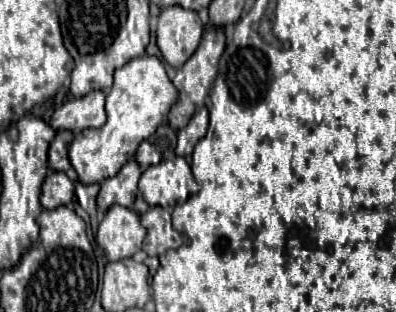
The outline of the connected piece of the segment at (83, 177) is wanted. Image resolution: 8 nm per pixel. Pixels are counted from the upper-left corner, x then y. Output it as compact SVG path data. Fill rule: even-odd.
M145 54L129 60L123 68L119 68L105 98L107 122L101 128L83 130L79 136L75 136L69 148L69 160L79 174L79 180L83 184L93 184L115 176L119 168L135 156L139 142L147 140L147 136L159 128L177 98L179 92L167 78L165 66L157 56Z

